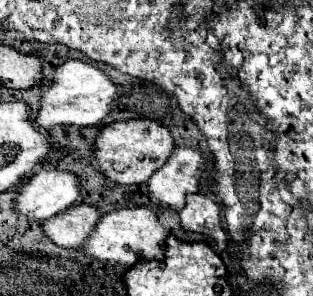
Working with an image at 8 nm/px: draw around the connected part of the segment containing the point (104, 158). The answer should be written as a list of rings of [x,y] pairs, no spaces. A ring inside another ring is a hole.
[[[148,118],[120,120],[102,128],[94,146],[94,164],[118,184],[144,184],[160,166],[168,162],[174,148],[176,144],[172,132],[162,122]]]

